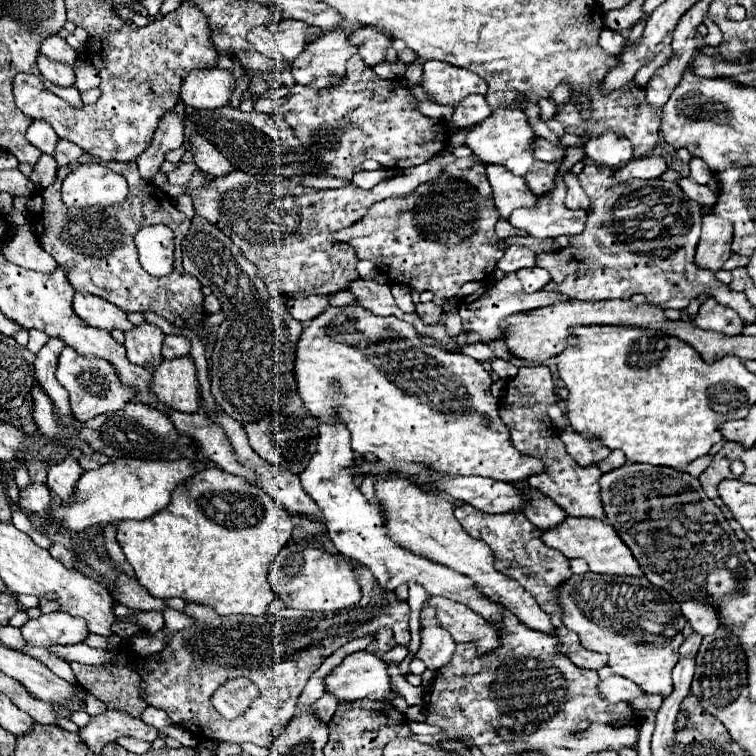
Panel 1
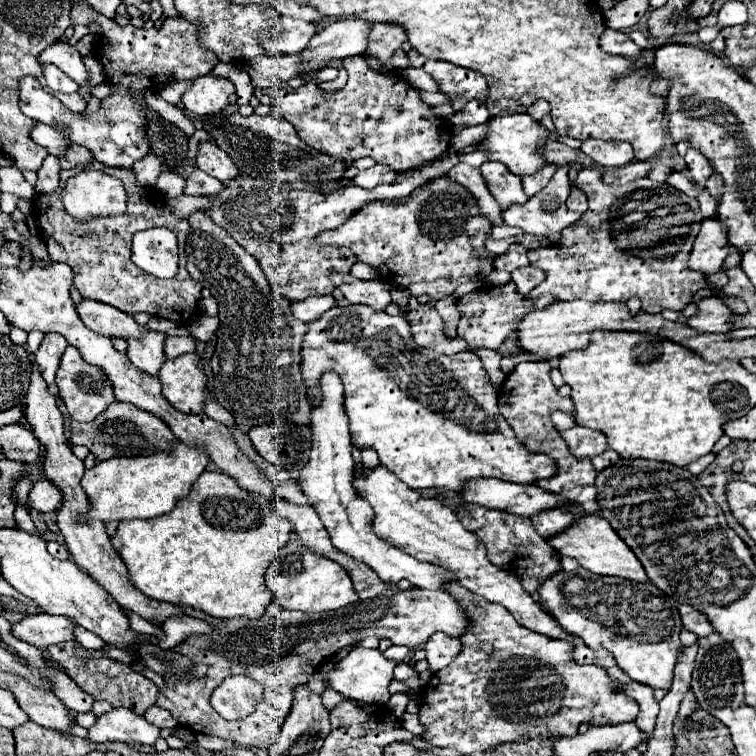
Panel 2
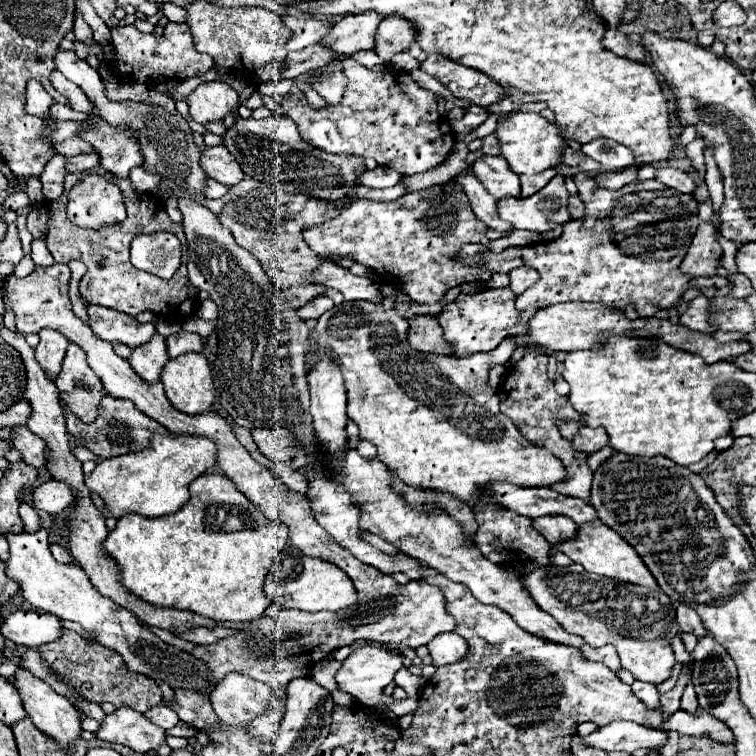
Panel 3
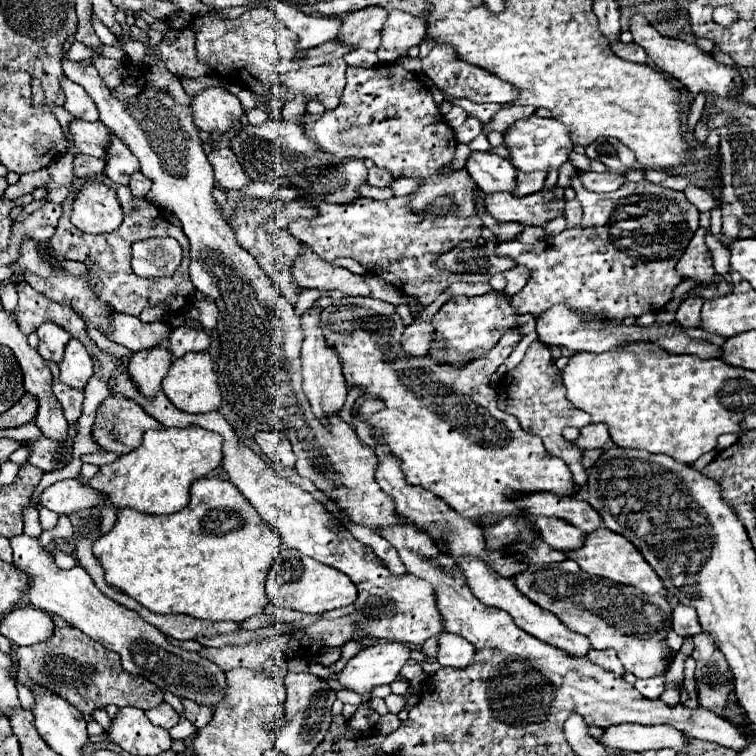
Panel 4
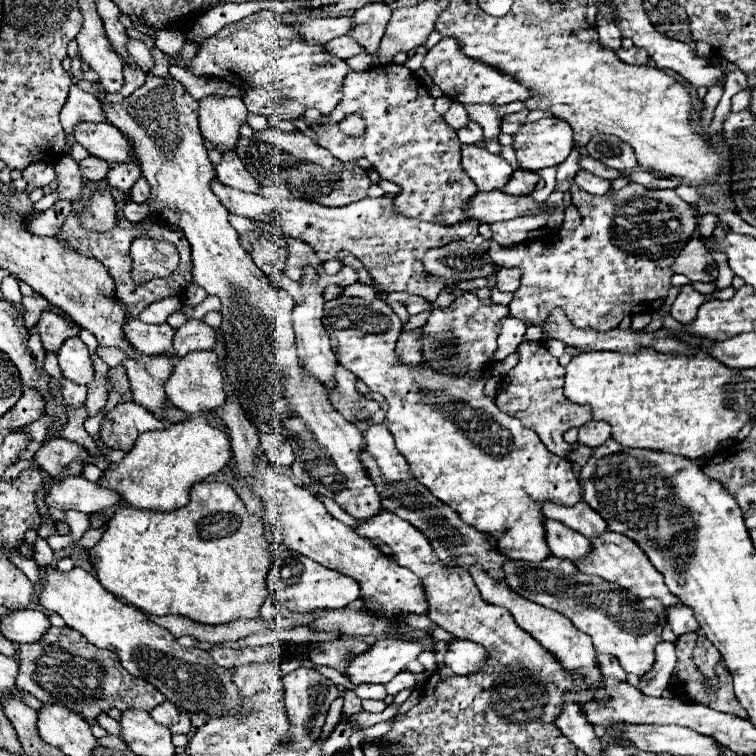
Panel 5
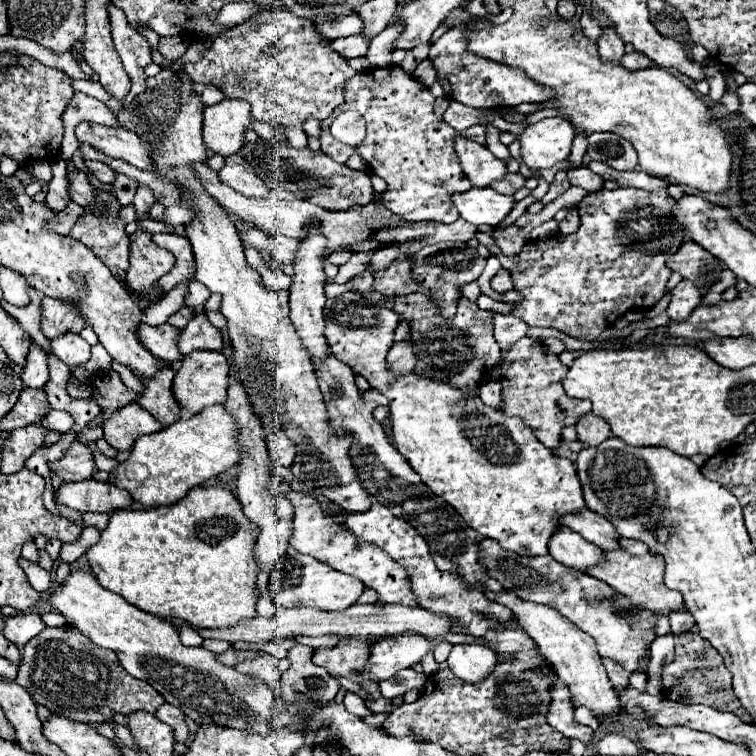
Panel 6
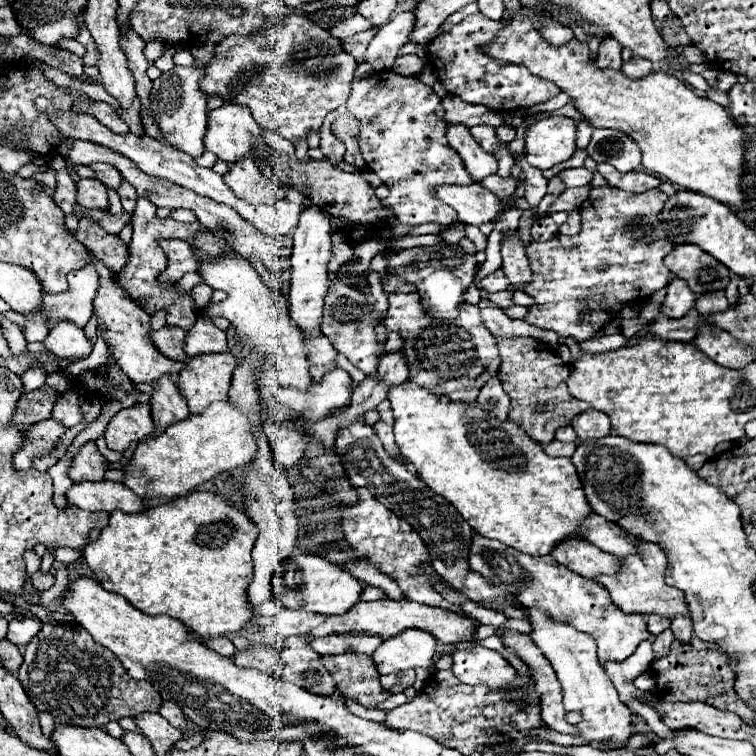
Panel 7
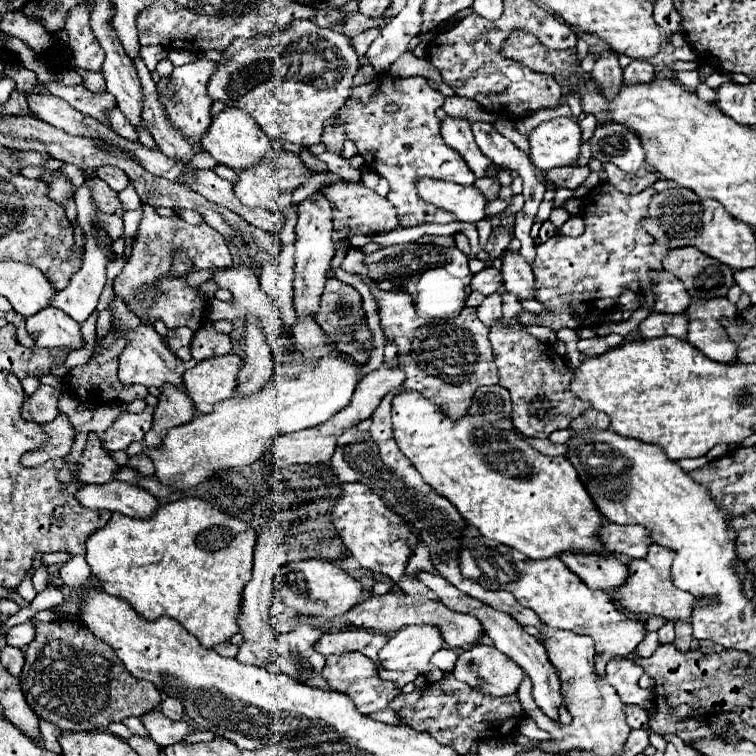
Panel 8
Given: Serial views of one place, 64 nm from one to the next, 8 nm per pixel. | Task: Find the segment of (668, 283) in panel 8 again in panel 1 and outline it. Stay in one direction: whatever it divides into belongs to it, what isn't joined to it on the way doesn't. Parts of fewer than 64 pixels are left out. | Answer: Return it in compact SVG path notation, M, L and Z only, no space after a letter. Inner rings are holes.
M706 298L706 302L700 306L700 310L692 322L698 328L716 330L716 332L724 332L724 334L742 334L744 326L746 326L746 322L738 316L736 310L718 304L714 298Z

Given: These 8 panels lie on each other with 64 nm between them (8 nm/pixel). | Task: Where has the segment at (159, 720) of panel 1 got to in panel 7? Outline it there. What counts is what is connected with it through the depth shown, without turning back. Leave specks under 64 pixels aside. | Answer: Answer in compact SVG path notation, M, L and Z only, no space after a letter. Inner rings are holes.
M164 702L164 704L160 706L158 714L164 716L174 728L180 728L182 734L186 734L186 730L188 730L188 722L186 722L186 716L182 714L182 710L180 710L176 704L172 704L172 702Z

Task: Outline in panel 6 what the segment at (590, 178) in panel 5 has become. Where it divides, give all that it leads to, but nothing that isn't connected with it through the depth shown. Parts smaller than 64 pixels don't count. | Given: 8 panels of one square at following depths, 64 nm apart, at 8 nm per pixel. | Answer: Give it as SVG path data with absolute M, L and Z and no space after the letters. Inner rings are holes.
M580 166L580 168L574 168L568 172L568 178L570 178L570 184L572 186L580 186L584 188L586 192L596 192L596 190L604 190L604 180L594 174L592 170Z

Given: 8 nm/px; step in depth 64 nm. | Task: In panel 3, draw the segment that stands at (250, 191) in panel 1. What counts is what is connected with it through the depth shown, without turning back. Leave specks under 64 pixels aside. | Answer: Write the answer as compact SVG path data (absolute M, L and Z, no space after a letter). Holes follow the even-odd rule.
M490 134L483 138L483 145L480 150L476 152L470 152L467 157L467 164L471 166L473 162L484 155L496 156L500 154L500 144L498 144L498 139L495 134ZM400 180L394 188L382 188L382 190L374 190L374 188L366 188L366 186L352 186L352 192L348 192L348 196L338 202L328 202L328 200L320 200L320 198L306 196L306 194L288 194L284 190L276 192L272 188L258 188L258 190L252 190L244 196L230 200L218 214L218 220L222 226L230 228L234 240L242 248L246 248L250 254L254 254L258 258L264 272L270 276L274 288L282 290L290 276L294 276L294 278L310 276L322 262L336 262L338 266L346 268L346 270L354 264L352 258L328 260L328 256L314 254L304 240L304 228L312 228L312 226L318 226L322 222L336 218L346 200L368 196L370 200L376 200L376 202L390 202L404 194L406 194L404 180Z

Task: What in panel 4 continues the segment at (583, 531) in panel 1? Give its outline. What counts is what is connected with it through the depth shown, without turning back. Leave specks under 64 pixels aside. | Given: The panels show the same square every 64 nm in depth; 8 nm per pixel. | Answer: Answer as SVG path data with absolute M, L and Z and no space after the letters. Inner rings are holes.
M600 526L592 532L588 532L584 536L584 550L580 548L580 552L568 552L566 554L570 560L576 560L580 564L580 568L588 574L596 574L620 584L628 584L628 586L636 586L640 588L644 594L652 596L652 594L668 594L668 590L662 586L662 580L656 576L656 572L650 568L650 564L642 558L642 554L620 534L608 530L606 526Z

